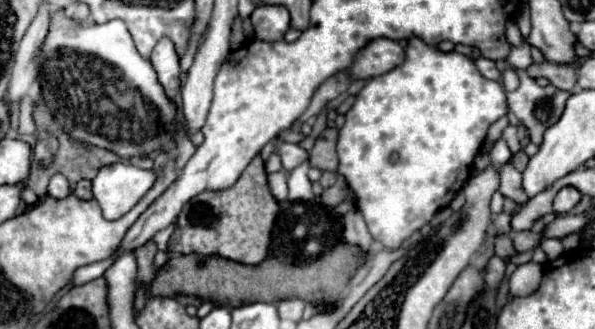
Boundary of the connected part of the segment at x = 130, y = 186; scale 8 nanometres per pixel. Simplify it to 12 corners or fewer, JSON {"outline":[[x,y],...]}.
{"outline":[[107,164],[93,178],[93,198],[107,220],[127,214],[155,174]]}

